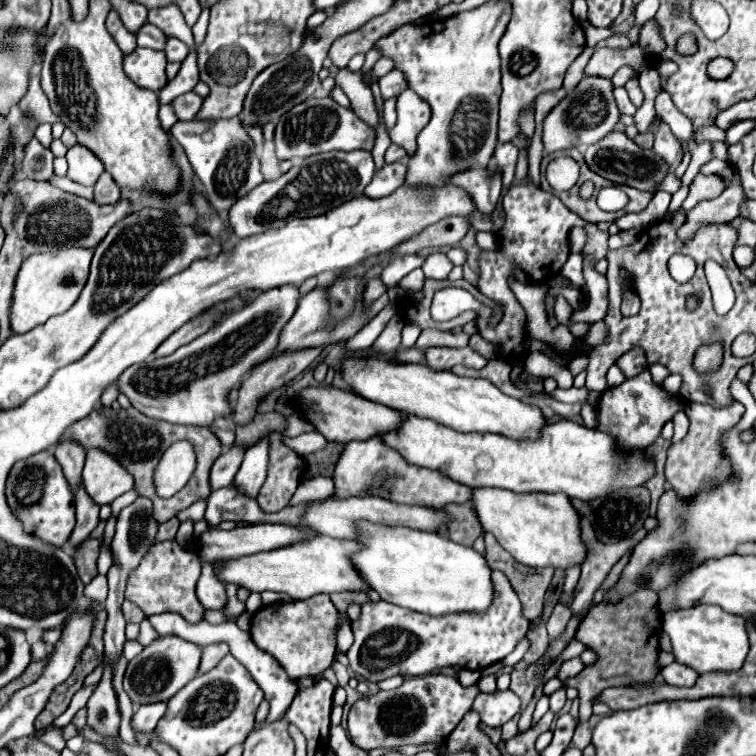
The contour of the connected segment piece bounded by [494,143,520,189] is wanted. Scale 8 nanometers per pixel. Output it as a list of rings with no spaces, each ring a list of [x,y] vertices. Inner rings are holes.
[[[500,143],[496,147],[496,153],[494,153],[494,163],[496,165],[502,165],[502,171],[504,171],[504,187],[508,189],[514,181],[514,171],[516,171],[516,161],[518,161],[518,153],[520,149],[514,145],[514,143]]]

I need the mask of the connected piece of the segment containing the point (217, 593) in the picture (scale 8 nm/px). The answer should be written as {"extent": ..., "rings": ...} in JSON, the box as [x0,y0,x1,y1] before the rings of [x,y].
{"extent":[196,563,226,611],"rings":[[[204,563],[202,565],[202,575],[198,579],[198,587],[196,587],[196,595],[200,599],[200,603],[206,609],[218,609],[224,611],[226,605],[226,589],[220,581],[216,581],[216,577],[212,575],[212,565]]]}

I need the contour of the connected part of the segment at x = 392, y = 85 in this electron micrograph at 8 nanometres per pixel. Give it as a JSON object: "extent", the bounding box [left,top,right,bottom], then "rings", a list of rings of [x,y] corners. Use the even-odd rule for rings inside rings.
{"extent":[378,69,408,99],"rings":[[[392,69],[388,75],[380,77],[378,83],[380,83],[380,91],[382,91],[384,99],[396,97],[408,87],[408,81],[404,81],[404,73],[400,73],[398,69]]]}

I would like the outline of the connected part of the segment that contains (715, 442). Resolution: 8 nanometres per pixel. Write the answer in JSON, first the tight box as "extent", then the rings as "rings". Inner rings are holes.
{"extent":[664,401,744,501],"rings":[[[732,401],[732,405],[728,405],[728,407],[686,403],[684,411],[690,419],[690,429],[688,429],[688,435],[684,441],[670,445],[668,459],[664,465],[664,475],[666,475],[666,481],[672,483],[674,491],[682,499],[690,501],[692,497],[696,497],[702,491],[702,487],[706,483],[714,485],[720,481],[728,481],[728,477],[732,477],[732,463],[724,455],[720,439],[722,439],[724,431],[738,425],[744,411],[742,411],[742,403],[738,403],[738,401]]]}

